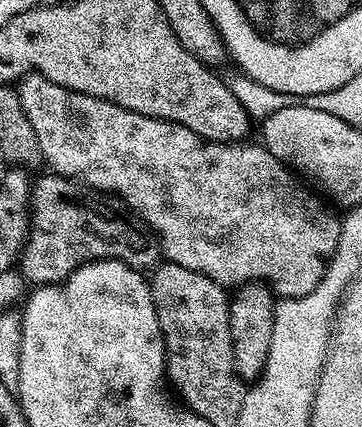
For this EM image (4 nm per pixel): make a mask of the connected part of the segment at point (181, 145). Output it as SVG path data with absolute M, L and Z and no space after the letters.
M38 72L23 76L21 80L17 81L16 87L20 94L20 106L24 106L24 114L28 114L28 122L32 122L32 130L36 130L36 138L40 138L43 161L47 165L50 163L54 167L51 169L57 175L69 176L83 185L91 184L92 187L99 188L102 192L115 192L116 195L123 196L126 199L127 206L135 208L142 215L143 221L141 220L141 223L149 226L156 233L157 239L160 241L161 255L169 263L179 264L188 270L196 270L223 286L231 286L230 284L241 286L250 284L253 280L260 280L263 284L270 285L275 293L282 298L308 294L312 290L316 290L316 286L324 278L326 265L338 245L342 221L337 215L334 217L322 205L323 197L321 195L311 191L291 169L279 162L261 143L231 142L221 144L219 140L206 140L203 136L198 136L192 130L174 124L170 120L136 114L124 106L113 104L111 100L101 100L83 92L73 92L71 88L60 86L56 82L44 78Z

